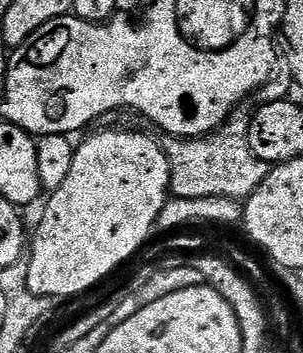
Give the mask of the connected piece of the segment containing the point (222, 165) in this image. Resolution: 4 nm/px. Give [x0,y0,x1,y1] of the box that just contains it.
[164,102,271,199]

